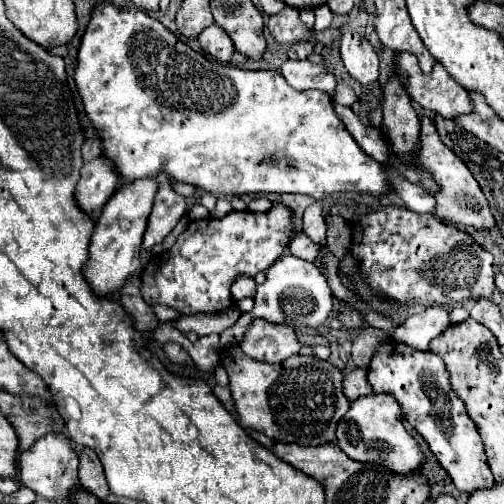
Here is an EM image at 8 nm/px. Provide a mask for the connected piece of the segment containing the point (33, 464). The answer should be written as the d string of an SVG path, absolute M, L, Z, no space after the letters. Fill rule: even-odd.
M46 434L28 450L20 454L20 482L48 500L66 500L68 492L78 484L78 454L72 450L68 436Z

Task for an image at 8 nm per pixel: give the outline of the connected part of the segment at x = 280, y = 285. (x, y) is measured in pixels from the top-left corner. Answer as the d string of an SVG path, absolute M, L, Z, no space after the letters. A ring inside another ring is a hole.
M284 254L266 272L266 282L258 286L254 296L254 308L248 312L250 320L264 318L278 324L288 324L294 330L318 326L332 310L332 290L326 278L318 272L314 262L296 258L294 254Z

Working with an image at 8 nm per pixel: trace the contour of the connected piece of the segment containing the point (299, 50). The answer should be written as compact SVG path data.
M306 40L306 42L298 42L298 44L290 46L288 56L292 60L306 60L312 52L314 52L314 42L312 40Z

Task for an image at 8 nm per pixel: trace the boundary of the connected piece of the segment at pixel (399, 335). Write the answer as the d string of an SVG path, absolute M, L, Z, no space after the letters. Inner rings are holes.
M426 308L418 314L406 318L396 330L394 340L402 342L414 350L428 350L430 342L438 338L450 326L446 308Z

